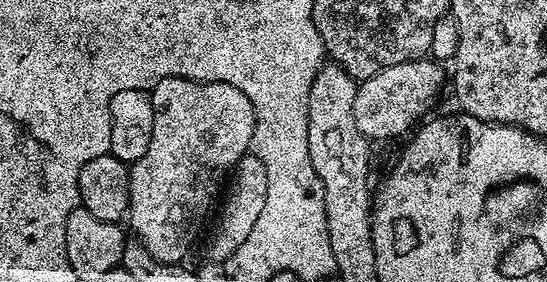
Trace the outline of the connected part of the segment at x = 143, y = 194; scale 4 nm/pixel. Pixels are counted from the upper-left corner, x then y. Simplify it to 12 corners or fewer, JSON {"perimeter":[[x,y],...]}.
{"perimeter":[[218,81],[151,90],[136,240],[184,262],[257,112]]}

